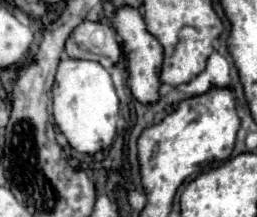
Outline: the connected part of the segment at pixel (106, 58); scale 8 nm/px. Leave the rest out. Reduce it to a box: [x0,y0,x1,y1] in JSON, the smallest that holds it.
[65,20,121,68]

